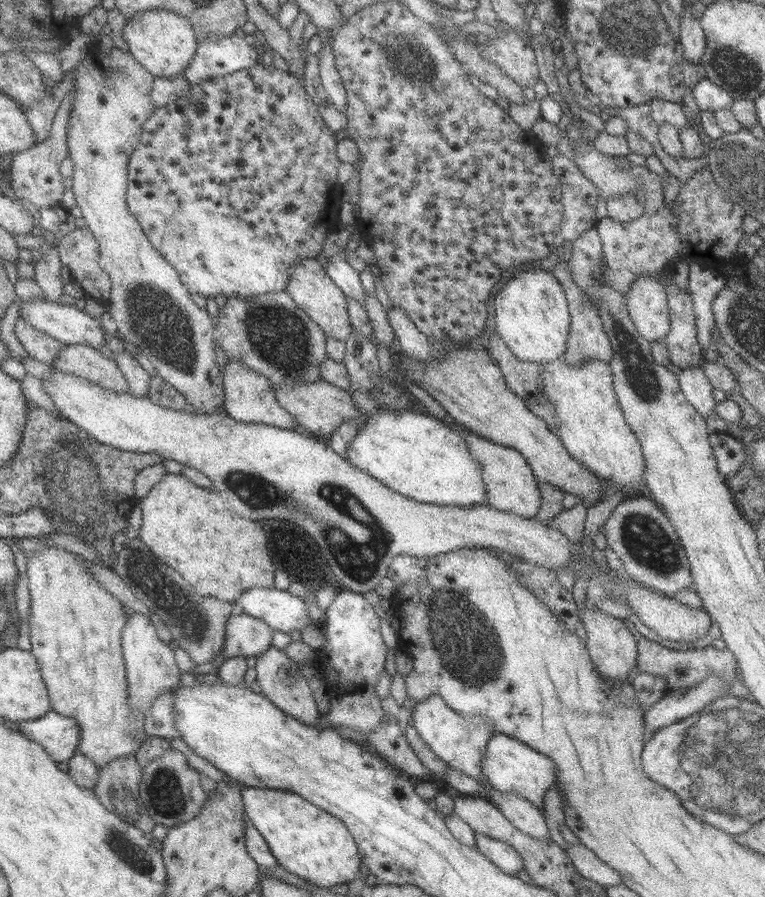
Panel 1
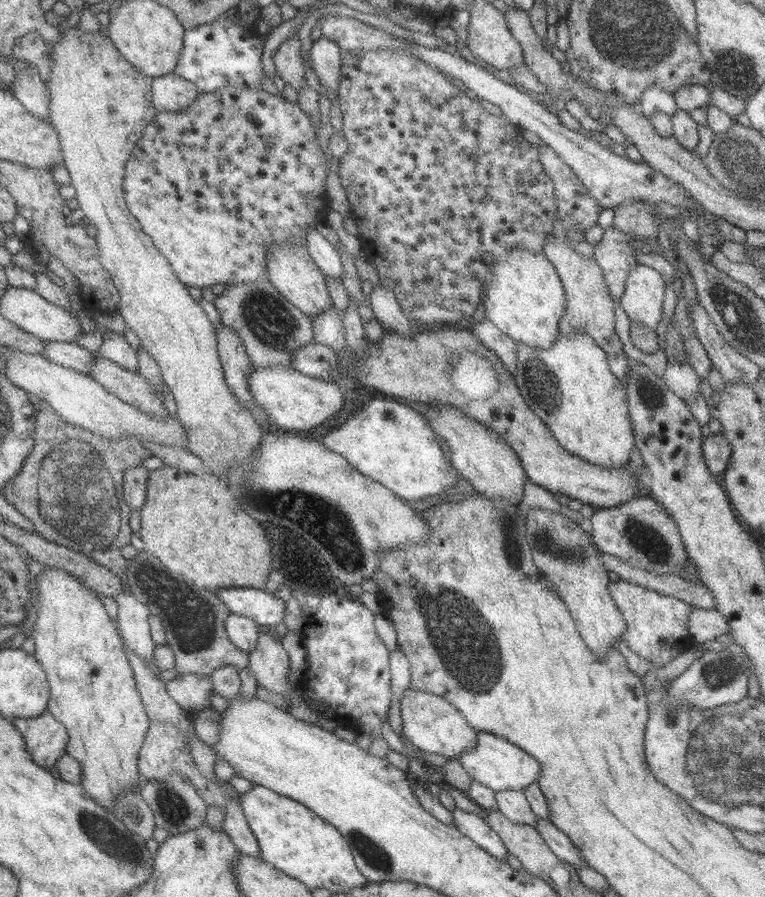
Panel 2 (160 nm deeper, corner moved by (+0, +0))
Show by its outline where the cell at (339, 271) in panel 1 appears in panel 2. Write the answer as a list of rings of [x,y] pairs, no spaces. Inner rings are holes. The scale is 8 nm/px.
[[[310,228],[305,236],[308,255],[314,260],[314,264],[322,270],[325,275],[332,278],[341,278],[343,271],[340,253],[336,248],[316,230]]]

